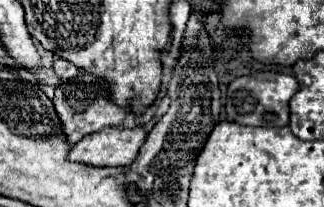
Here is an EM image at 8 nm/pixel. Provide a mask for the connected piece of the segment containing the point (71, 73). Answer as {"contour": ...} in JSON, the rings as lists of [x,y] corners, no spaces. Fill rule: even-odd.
{"contour":[[[57,58],[57,60],[53,62],[53,70],[55,70],[55,74],[59,76],[61,82],[63,82],[63,80],[71,80],[71,78],[75,78],[75,76],[81,74],[79,68],[75,68],[73,64],[67,64],[67,60],[63,60],[63,58]]]}

